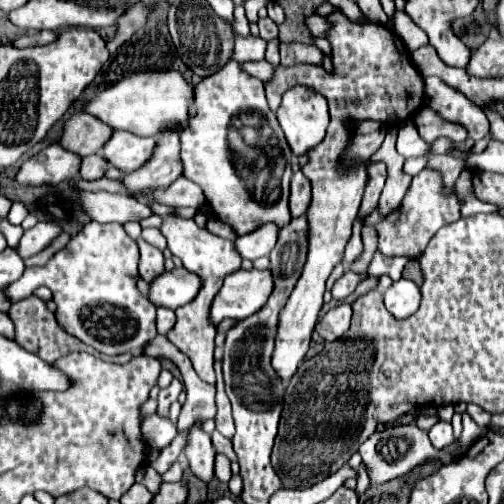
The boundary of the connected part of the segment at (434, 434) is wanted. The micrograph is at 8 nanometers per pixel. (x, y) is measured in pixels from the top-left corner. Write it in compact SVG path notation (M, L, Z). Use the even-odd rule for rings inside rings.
M437 422L431 430L429 430L429 438L431 438L431 444L437 448L437 450L443 450L447 446L451 446L455 442L455 436L453 436L453 430L451 430L451 424L449 422Z

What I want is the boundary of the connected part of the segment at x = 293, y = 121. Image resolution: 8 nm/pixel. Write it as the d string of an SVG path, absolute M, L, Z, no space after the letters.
M291 86L285 94L283 94L283 102L277 108L277 120L285 132L287 144L291 146L293 154L305 154L309 148L313 148L315 144L319 144L325 136L325 130L329 126L329 108L327 108L327 100L323 94L315 92L313 88L307 86Z

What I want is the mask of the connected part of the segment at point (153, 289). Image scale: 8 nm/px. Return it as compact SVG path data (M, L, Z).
M173 268L173 270L165 270L163 274L159 274L159 278L149 282L149 296L147 296L147 300L151 304L155 304L157 308L163 306L163 308L175 310L175 308L191 302L197 296L199 288L201 288L201 282L199 282L199 278L195 274L187 272L185 268Z

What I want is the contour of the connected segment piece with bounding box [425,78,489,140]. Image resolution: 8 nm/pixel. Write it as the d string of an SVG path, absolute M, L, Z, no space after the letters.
M425 78L427 86L427 106L443 114L443 118L451 122L459 122L467 128L473 140L481 140L489 132L489 120L483 116L481 108L477 108L471 100L467 100L461 92L449 88L439 78Z

